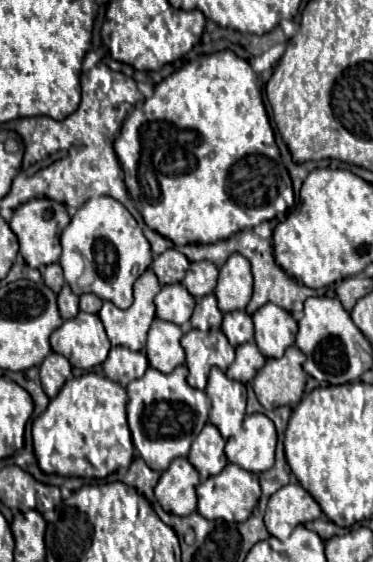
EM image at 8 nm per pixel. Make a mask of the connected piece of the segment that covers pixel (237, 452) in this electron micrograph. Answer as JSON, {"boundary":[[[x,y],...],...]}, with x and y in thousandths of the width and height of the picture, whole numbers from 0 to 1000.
{"boundary":[[[681,735],[654,746],[649,770],[611,781],[601,802],[617,824],[676,842],[702,842],[735,827],[735,799],[735,753],[713,738]]]}

